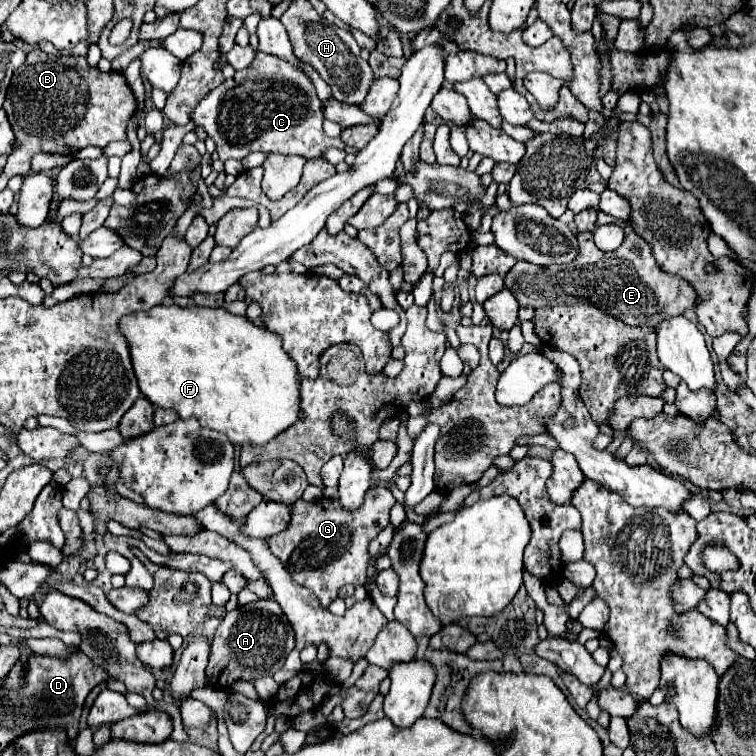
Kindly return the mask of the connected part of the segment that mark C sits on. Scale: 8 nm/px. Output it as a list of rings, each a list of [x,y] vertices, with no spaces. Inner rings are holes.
[[[256,53],[254,63],[248,69],[236,71],[232,79],[226,79],[220,87],[210,91],[210,95],[206,95],[196,105],[190,119],[194,125],[204,125],[204,129],[208,129],[208,137],[214,139],[220,161],[226,161],[230,157],[244,159],[250,151],[264,151],[264,153],[274,151],[282,155],[302,155],[306,159],[312,159],[312,157],[320,157],[328,147],[344,149],[340,137],[328,137],[322,131],[324,117],[312,81],[298,67],[266,53]]]

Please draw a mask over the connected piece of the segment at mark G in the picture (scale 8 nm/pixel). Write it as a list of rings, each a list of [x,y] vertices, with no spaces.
[[[384,487],[369,489],[364,496],[364,505],[356,513],[346,513],[340,505],[336,509],[318,509],[318,501],[298,499],[292,505],[288,527],[266,537],[266,545],[284,563],[292,579],[302,587],[308,587],[326,609],[338,597],[340,587],[348,583],[366,583],[368,543],[388,525],[394,501],[394,496]]]

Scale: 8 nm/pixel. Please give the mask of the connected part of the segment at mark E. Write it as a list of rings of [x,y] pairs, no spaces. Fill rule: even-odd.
[[[606,213],[598,215],[598,227],[606,223],[616,223],[624,229],[624,241],[616,251],[600,251],[594,243],[594,235],[590,231],[578,235],[580,243],[580,255],[574,259],[572,265],[550,265],[550,267],[538,267],[526,261],[518,261],[510,273],[506,275],[506,287],[514,293],[518,303],[532,305],[534,309],[544,305],[574,305],[574,303],[592,303],[604,313],[618,317],[620,321],[628,325],[650,325],[658,327],[664,319],[682,315],[688,309],[694,309],[698,305],[698,293],[694,287],[690,287],[684,279],[674,277],[666,271],[662,271],[654,263],[654,255],[650,251],[650,245],[646,245],[646,239],[642,239],[634,227],[626,221],[618,221]],[[634,247],[640,247],[642,253],[636,253]]]

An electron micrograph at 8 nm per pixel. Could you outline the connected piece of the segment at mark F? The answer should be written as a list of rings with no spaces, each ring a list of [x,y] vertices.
[[[158,305],[158,307],[152,307],[150,311],[136,311],[136,313],[126,315],[124,319],[120,319],[120,331],[128,339],[128,343],[130,343],[130,357],[132,357],[134,373],[138,377],[140,391],[156,407],[172,407],[182,419],[188,419],[190,415],[194,415],[202,423],[202,427],[210,427],[214,431],[224,433],[234,445],[244,445],[244,443],[262,445],[262,443],[268,443],[270,439],[274,439],[274,435],[280,435],[282,431],[286,431],[286,427],[292,427],[294,423],[298,423],[298,419],[300,419],[300,415],[298,415],[298,389],[300,389],[298,365],[288,359],[290,355],[282,349],[282,341],[278,339],[278,335],[266,331],[264,327],[254,325],[250,319],[232,315],[232,313],[224,311],[224,307],[212,309],[212,307],[198,307],[198,305],[192,305],[192,307]]]

